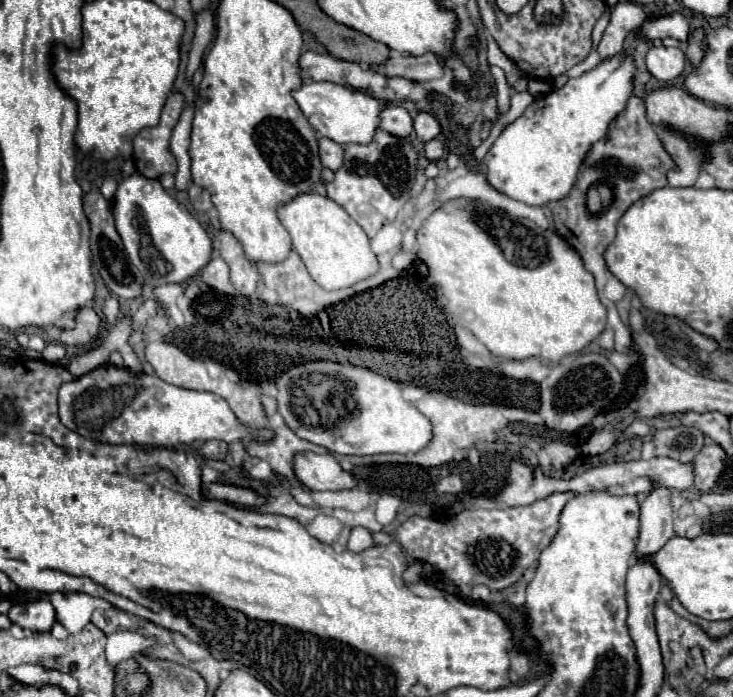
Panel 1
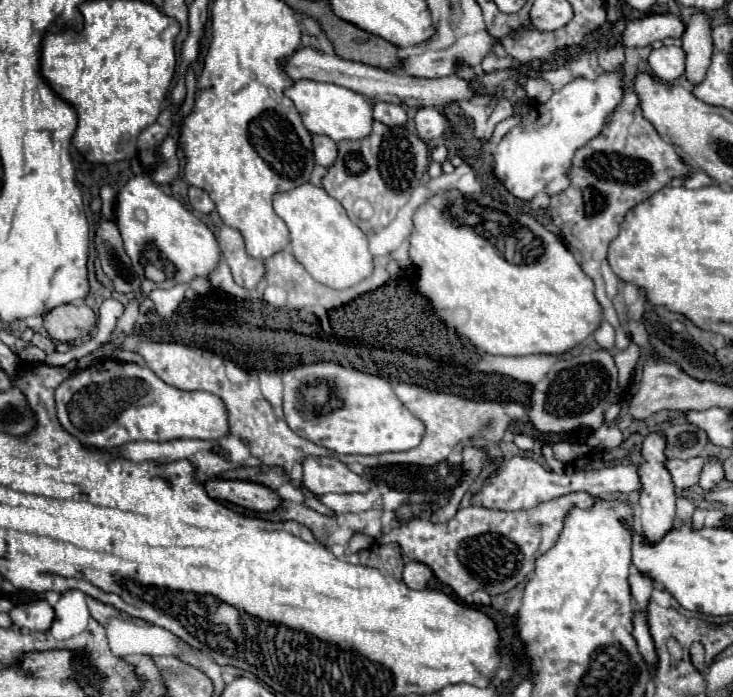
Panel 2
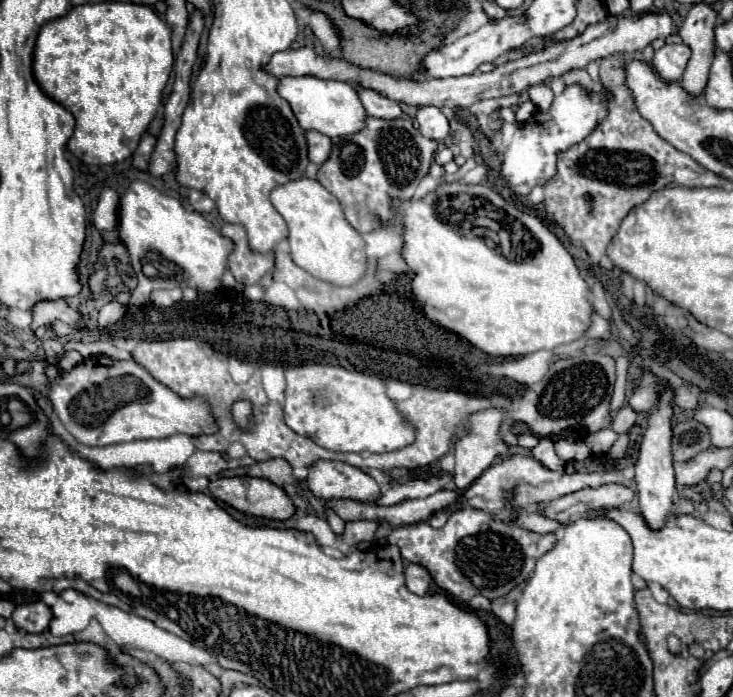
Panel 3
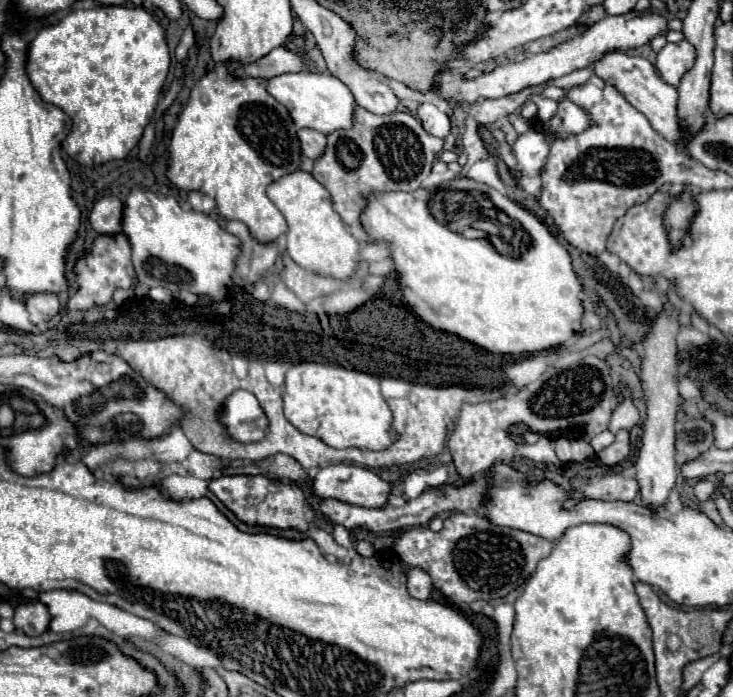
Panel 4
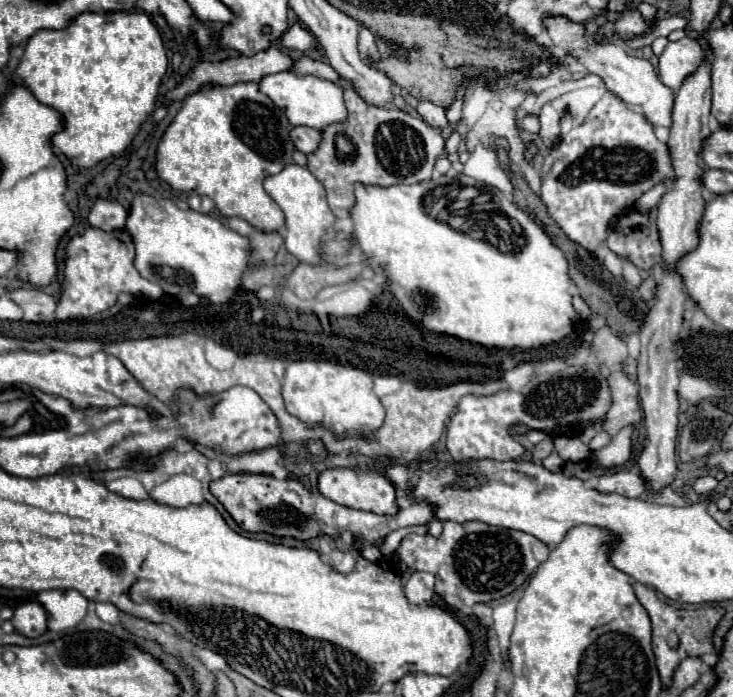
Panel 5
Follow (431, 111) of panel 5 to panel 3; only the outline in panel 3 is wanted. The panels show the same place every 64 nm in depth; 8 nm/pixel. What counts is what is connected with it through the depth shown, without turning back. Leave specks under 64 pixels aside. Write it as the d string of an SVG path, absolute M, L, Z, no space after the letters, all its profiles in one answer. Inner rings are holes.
M420 106L418 114L416 114L416 120L420 124L420 132L428 138L434 138L434 140L442 142L450 134L448 118L436 106Z

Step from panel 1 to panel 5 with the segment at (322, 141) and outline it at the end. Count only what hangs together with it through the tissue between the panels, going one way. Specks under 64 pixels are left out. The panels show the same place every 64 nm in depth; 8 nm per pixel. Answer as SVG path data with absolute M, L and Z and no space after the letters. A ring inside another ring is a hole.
M294 126L290 136L292 136L292 144L304 154L314 152L320 142L320 132L316 128L308 128L308 126Z

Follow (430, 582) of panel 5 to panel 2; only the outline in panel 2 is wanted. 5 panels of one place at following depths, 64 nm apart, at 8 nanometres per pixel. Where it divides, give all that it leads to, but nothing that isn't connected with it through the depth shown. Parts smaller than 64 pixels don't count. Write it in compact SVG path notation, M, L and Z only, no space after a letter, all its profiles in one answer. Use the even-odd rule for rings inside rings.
M408 562L404 568L404 582L412 590L424 590L430 578L432 578L432 570L426 564Z

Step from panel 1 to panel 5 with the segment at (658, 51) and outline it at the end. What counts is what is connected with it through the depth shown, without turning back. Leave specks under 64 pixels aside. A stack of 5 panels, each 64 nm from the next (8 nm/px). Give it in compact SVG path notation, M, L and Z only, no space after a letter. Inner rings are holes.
M684 36L678 42L668 42L660 56L660 80L677 96L680 84L700 68L700 60L712 58L712 50L704 48L698 40Z

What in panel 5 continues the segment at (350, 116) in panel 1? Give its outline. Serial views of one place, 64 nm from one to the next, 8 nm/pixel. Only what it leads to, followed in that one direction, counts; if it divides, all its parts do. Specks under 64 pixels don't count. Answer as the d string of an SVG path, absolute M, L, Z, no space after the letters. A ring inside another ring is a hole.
M278 72L272 76L264 76L264 80L260 80L260 92L266 94L286 116L288 122L292 126L312 126L316 130L326 128L332 122L340 122L346 118L346 106L344 106L344 98L342 98L342 88L314 78L314 76L296 76L294 72Z

